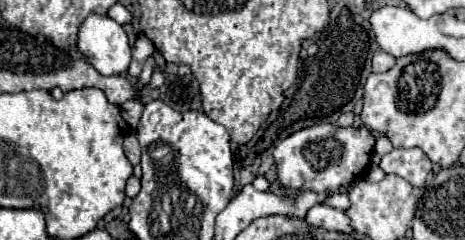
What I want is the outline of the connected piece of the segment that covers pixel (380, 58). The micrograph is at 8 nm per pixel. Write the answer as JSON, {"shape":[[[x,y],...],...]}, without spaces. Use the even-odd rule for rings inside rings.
{"shape":[[[378,51],[378,53],[374,55],[374,59],[372,59],[372,67],[374,67],[376,73],[388,71],[390,67],[394,67],[394,63],[396,63],[396,57],[392,57],[392,55],[386,53],[386,51]]]}

